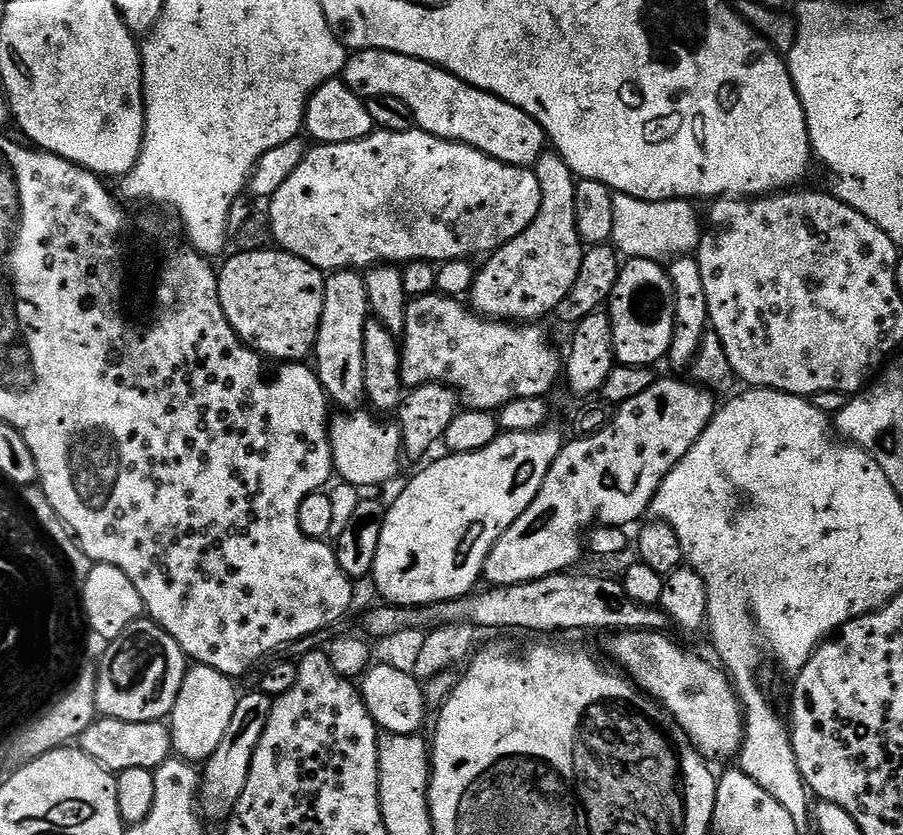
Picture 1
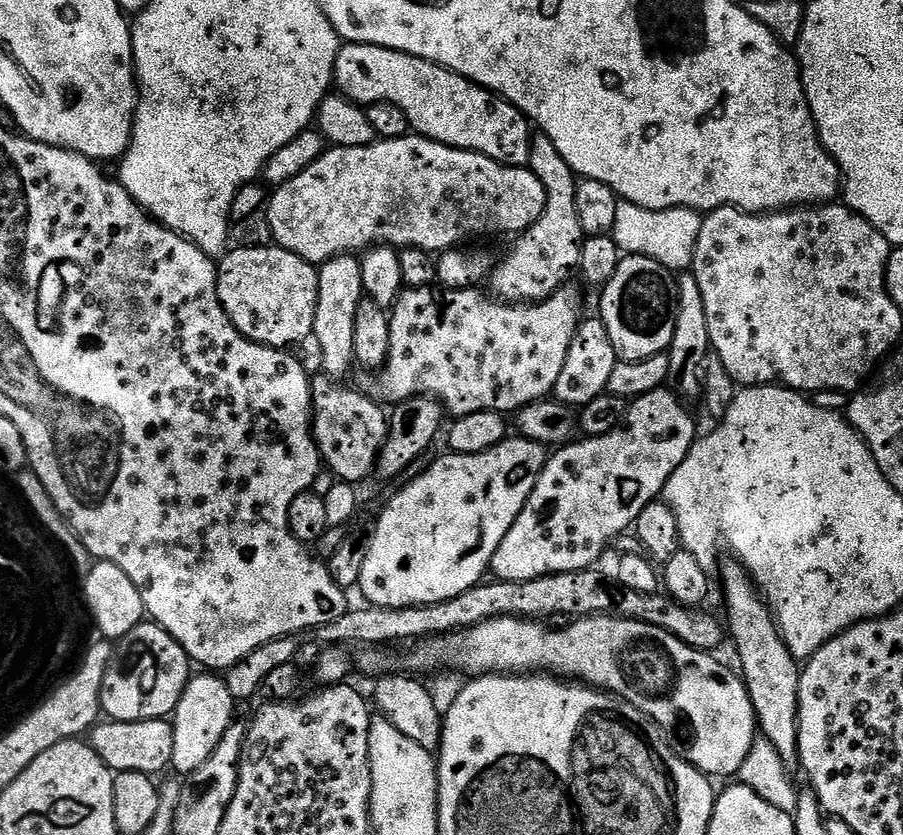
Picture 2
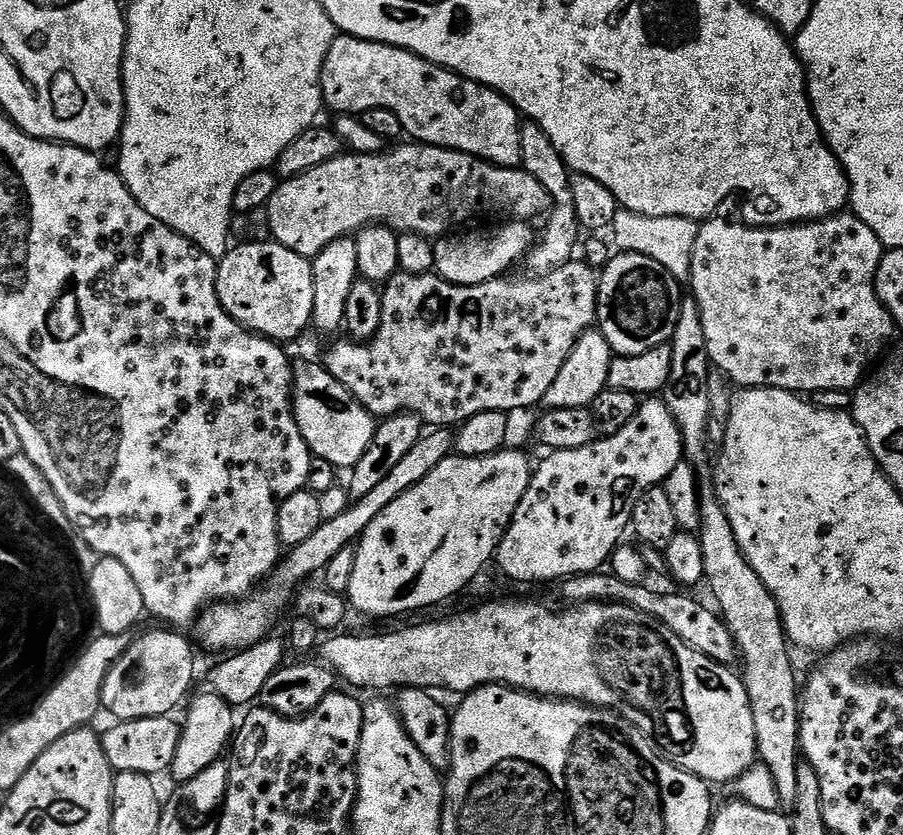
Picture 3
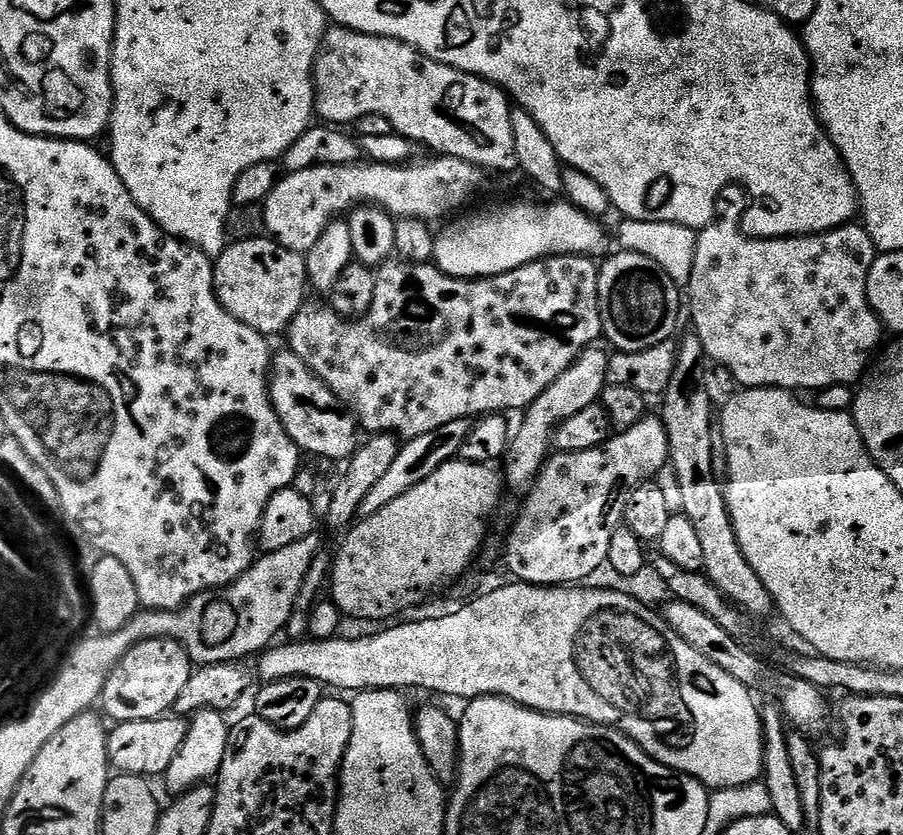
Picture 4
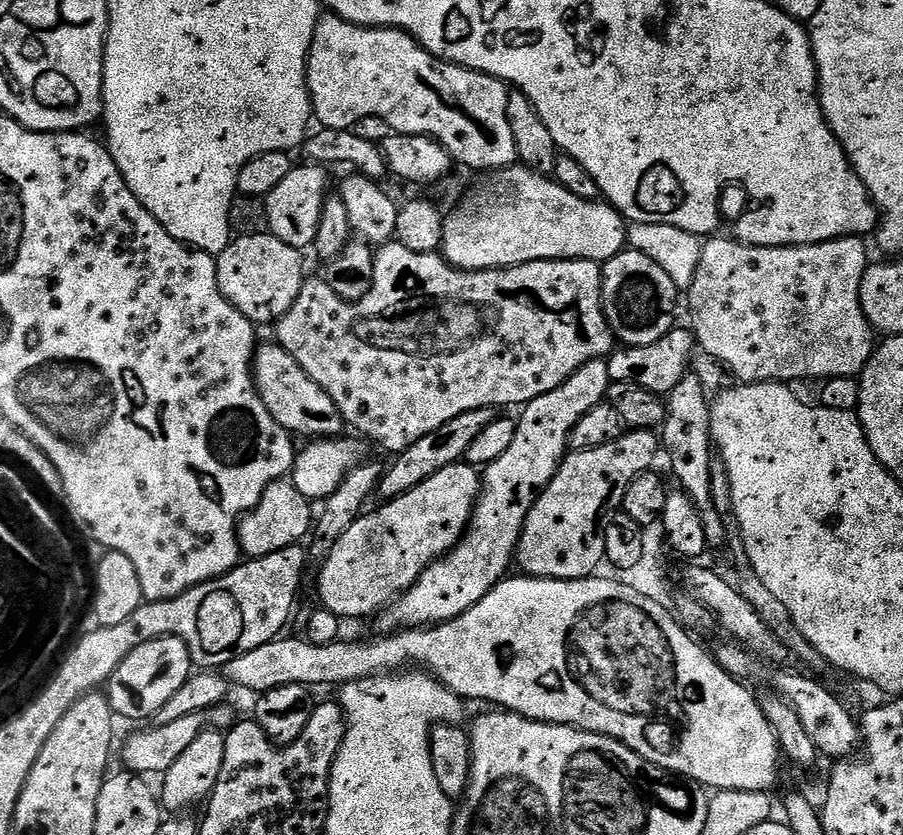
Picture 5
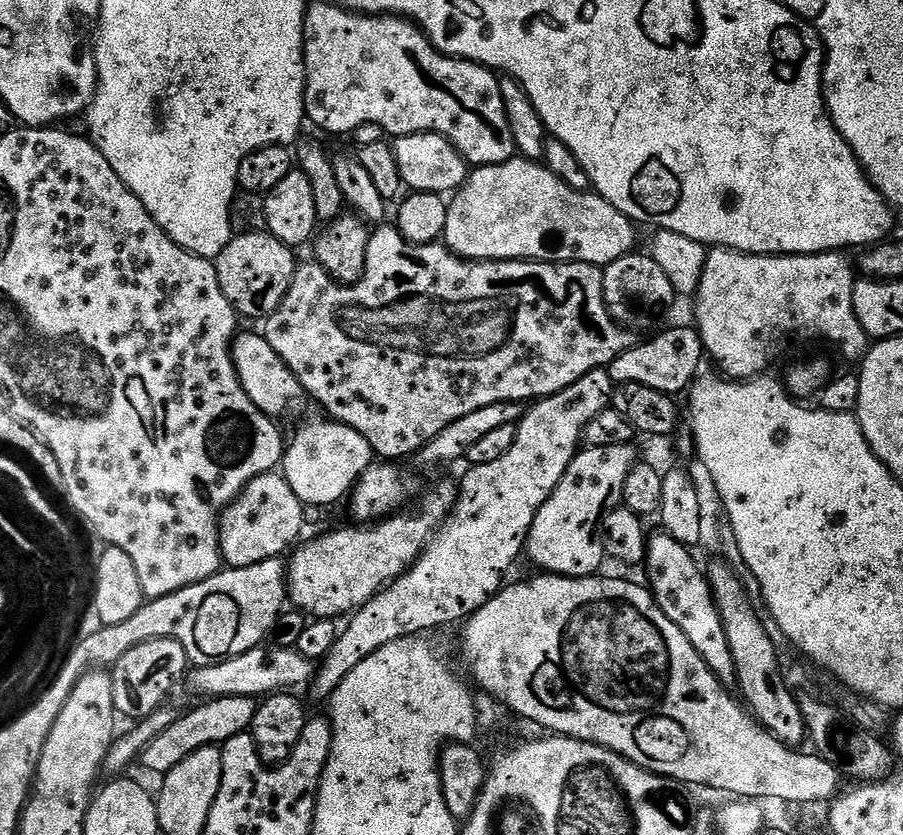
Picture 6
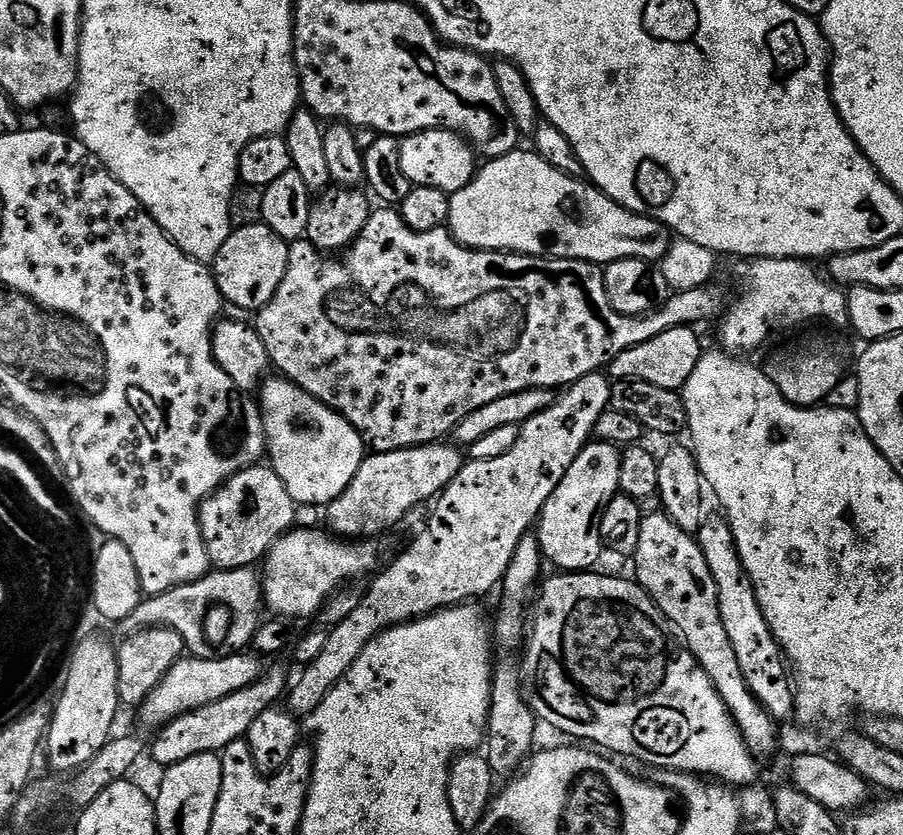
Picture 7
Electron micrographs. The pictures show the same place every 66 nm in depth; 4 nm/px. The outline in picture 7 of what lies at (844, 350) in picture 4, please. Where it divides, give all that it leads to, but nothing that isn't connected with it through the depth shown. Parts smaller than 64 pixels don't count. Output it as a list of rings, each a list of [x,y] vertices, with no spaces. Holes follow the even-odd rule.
[[[748,258],[736,268],[736,301],[727,305],[719,321],[720,340],[723,351],[729,354],[748,354],[760,348],[768,340],[771,332],[784,332],[787,328],[796,328],[799,324],[808,324],[811,320],[825,320],[828,324],[848,324],[848,297],[845,289],[831,279],[819,276],[806,260],[762,260]]]

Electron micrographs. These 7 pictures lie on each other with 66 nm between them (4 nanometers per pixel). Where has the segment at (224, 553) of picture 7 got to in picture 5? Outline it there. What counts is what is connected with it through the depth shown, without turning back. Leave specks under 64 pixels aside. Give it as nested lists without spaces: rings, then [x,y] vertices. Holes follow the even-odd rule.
[[[291,479],[274,480],[266,486],[264,493],[260,495],[258,506],[250,512],[241,515],[236,529],[236,537],[240,540],[240,551],[245,557],[255,558],[274,554],[283,548],[291,548],[301,543],[300,539],[307,537],[313,530],[313,521],[310,514],[310,504],[307,498],[299,490]]]

